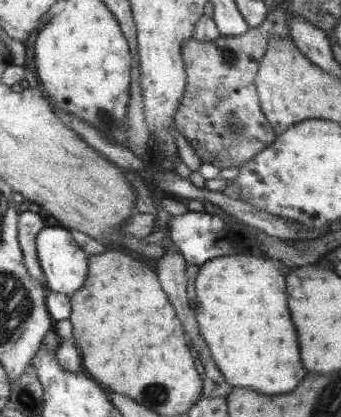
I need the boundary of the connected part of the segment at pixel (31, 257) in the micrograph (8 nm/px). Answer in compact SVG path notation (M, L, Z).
M28 210L19 212L16 224L16 240L20 251L22 251L22 259L24 259L24 267L26 267L28 275L32 279L36 279L42 287L45 287L44 276L38 262L36 247L34 246L34 238L36 238L38 230L44 225L43 219L43 213Z

